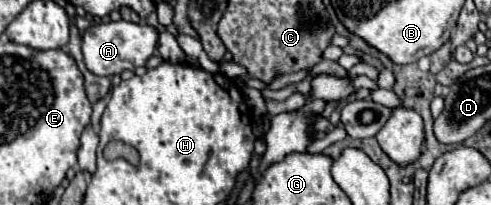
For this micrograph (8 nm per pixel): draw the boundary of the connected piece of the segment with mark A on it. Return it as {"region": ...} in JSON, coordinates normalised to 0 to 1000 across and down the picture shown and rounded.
{"region":[[[255,98],[222,107],[222,117],[193,117],[173,146],[169,166],[169,293],[181,351],[198,371],[234,371],[251,341],[275,341],[295,322],[295,302],[320,244],[320,146],[299,117],[267,117]]]}

